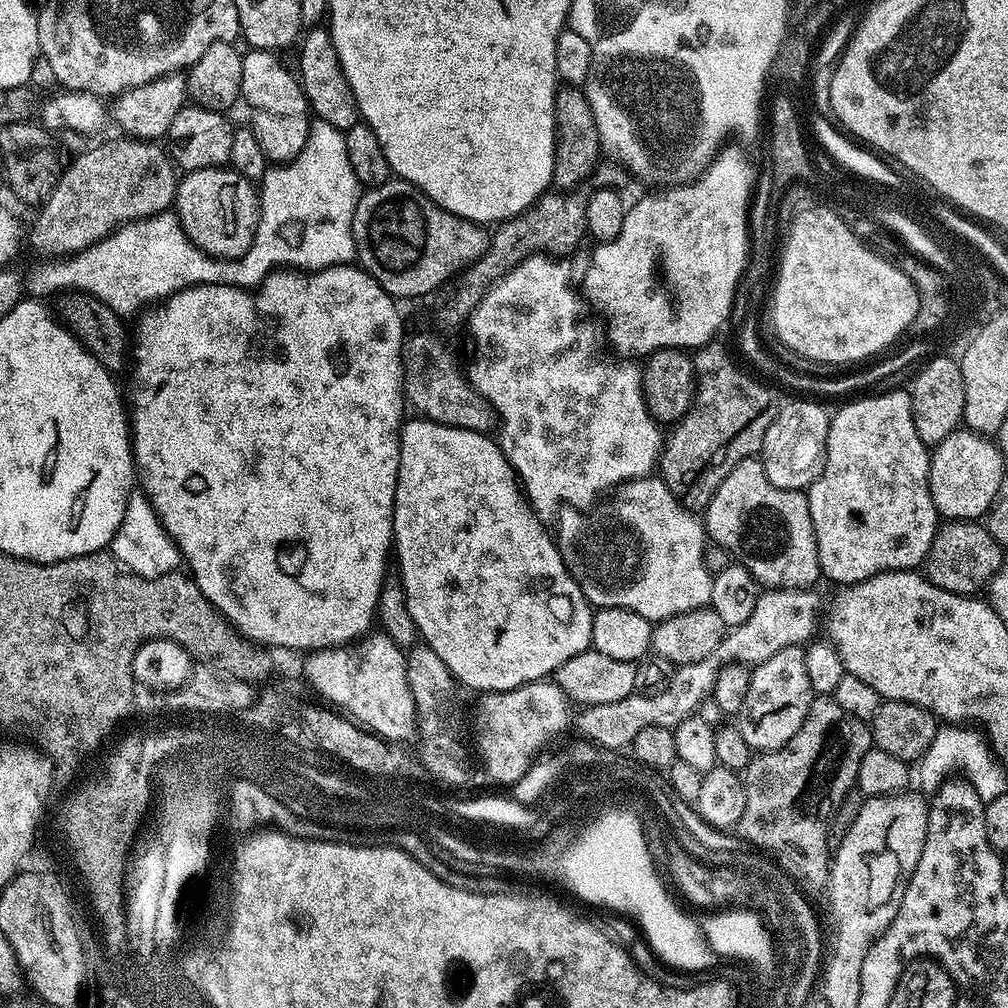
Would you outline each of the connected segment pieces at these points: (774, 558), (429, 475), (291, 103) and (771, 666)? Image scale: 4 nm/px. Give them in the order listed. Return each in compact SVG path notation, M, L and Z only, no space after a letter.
M747 456L745 460L738 462L738 466L734 466L734 470L730 470L730 474L726 474L726 478L722 478L718 490L712 493L704 514L702 520L706 525L706 532L711 543L724 548L731 559L735 563L741 564L745 573L761 589L794 588L808 590L813 587L812 583L816 579L821 579L818 546L810 518L807 495L798 488L774 486L774 482L770 482L770 478L766 478L763 459Z
M425 418L415 419L409 419L400 430L400 461L394 494L396 505L392 511L392 539L395 559L396 556L400 559L398 579L404 583L406 606L410 610L410 618L414 618L416 623L419 639L430 650L434 650L434 654L438 654L442 662L446 662L453 676L465 689L477 688L477 693L480 694L514 690L523 684L535 684L537 680L551 677L558 666L562 666L562 662L574 658L574 654L589 651L594 615L592 605L582 594L576 579L568 572L553 533L544 529L545 521L536 515L529 504L527 495L518 483L517 474L505 458L499 443L483 432L452 428Z
M247 49L243 53L241 95L253 94L257 112L252 129L262 146L263 154L274 164L293 160L305 145L311 124L308 100L299 79L284 68L271 49Z
M798 644L786 646L786 650L778 650L778 654L766 658L766 662L755 665L751 669L751 673L750 690L746 690L746 702L742 702L742 710L738 713L738 727L742 738L746 738L746 742L751 746L753 753L773 752L782 746L786 746L786 742L790 742L790 738L794 738L794 734L798 734L798 726L802 726L808 708L814 699L810 677L806 675L804 648Z

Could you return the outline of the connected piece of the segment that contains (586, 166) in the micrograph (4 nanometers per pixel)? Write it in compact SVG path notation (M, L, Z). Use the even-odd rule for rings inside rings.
M564 84L557 87L554 98L554 122L556 123L556 149L554 150L554 170L552 184L560 190L576 190L583 180L592 176L596 163L602 157L598 122L594 122L594 110L586 98L583 87Z

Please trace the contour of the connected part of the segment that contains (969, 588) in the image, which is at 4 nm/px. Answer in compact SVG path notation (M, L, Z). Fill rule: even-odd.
M949 520L941 523L928 551L926 575L929 582L959 596L972 596L979 588L987 589L1006 559L1006 552L983 523ZM928 568L928 569L927 569Z

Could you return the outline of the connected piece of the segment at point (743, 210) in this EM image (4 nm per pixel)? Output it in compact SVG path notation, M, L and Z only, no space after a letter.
M725 151L709 165L704 175L699 177L697 184L681 183L669 190L660 190L657 196L644 196L636 205L629 207L624 214L622 231L618 238L605 244L593 247L592 261L584 272L584 292L582 296L604 315L604 324L608 327L608 340L620 358L647 358L660 348L682 348L685 350L699 350L713 339L712 336L724 324L724 319L733 315L733 303L736 299L738 285L746 272L744 263L750 260L750 201L754 196L754 172L748 169L747 160L736 152Z

